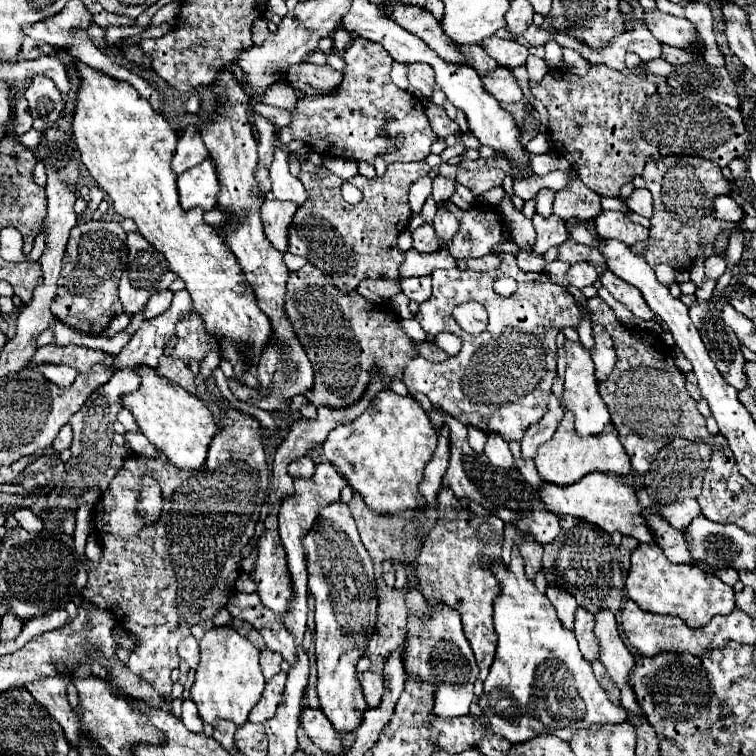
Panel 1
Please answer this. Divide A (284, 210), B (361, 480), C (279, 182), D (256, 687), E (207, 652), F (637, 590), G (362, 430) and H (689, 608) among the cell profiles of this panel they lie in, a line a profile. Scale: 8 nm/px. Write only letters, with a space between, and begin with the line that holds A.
A
B G
C
D E
F H

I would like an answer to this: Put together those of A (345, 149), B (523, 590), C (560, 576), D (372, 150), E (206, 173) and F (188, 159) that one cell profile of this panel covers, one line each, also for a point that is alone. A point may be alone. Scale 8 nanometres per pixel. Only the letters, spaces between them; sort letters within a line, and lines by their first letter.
A D
B
C
E
F

